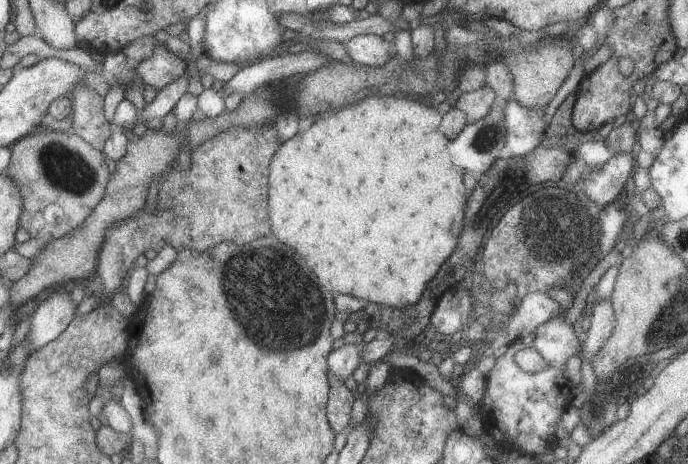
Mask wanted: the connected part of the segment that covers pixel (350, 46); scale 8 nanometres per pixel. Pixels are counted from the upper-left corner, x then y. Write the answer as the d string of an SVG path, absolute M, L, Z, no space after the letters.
M370 34L354 36L345 43L346 53L358 65L384 66L394 51L392 43L382 37Z

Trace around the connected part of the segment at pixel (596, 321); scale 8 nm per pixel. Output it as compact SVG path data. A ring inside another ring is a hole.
M610 299L596 302L592 310L590 330L588 330L587 338L580 350L581 358L592 362L606 340L612 336L615 327L616 320Z

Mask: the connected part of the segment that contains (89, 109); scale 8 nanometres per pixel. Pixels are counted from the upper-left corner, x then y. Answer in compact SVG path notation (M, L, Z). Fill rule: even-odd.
M76 86L70 98L73 101L72 126L66 130L103 152L114 130L105 116L104 97L92 88L88 90L86 86Z

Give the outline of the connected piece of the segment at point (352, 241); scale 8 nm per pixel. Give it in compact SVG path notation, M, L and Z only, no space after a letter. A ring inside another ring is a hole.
M380 94L364 96L364 100L360 100L356 104L318 116L310 130L298 132L276 150L276 154L270 160L268 176L270 224L274 228L276 238L282 244L294 248L304 260L308 260L308 266L312 264L312 270L316 272L316 278L318 278L318 287L322 288L322 292L328 290L330 294L338 294L338 292L342 292L344 295L350 294L365 303L380 305L386 311L403 309L421 300L424 290L456 249L458 238L462 233L462 226L464 226L467 199L473 192L464 185L463 170L456 167L451 161L448 150L451 141L439 130L442 118L442 114L436 108L424 106L416 100L408 100L406 97L380 96Z

